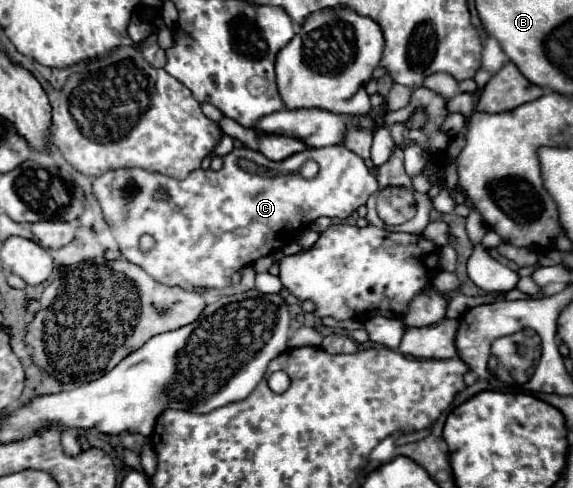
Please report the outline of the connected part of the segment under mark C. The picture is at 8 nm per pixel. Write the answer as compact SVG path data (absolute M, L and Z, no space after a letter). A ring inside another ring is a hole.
M343 145L305 149L277 163L257 151L241 147L223 157L223 167L219 171L195 169L187 179L173 179L145 169L117 169L93 181L93 195L101 203L103 217L123 257L139 265L155 281L183 289L223 289L231 285L231 275L235 271L253 265L259 257L279 251L317 217L347 219L377 191L379 183L375 175L365 167L359 155ZM239 157L275 167L281 175L267 179L247 173L237 167ZM307 159L317 161L321 169L315 179L297 179L295 171ZM157 187L165 187L171 199L157 201L153 197ZM145 233L155 239L155 247L149 253L139 251L139 237Z

